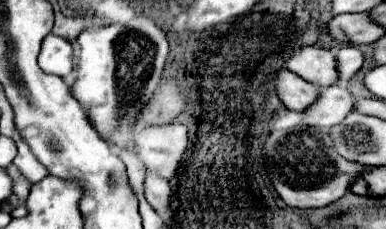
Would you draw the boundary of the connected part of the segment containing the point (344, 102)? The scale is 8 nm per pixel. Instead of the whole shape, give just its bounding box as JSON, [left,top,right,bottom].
[304,86,356,126]

